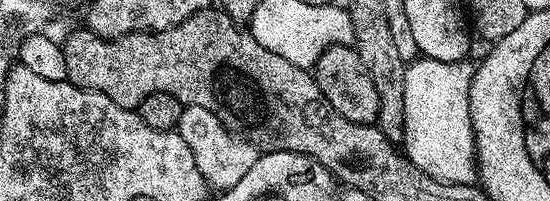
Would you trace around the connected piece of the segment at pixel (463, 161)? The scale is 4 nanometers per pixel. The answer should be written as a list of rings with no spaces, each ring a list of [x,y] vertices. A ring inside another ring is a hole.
[[[418,57],[404,74],[404,155],[436,181],[466,184],[471,178],[470,90],[475,64],[470,59],[439,62]]]

